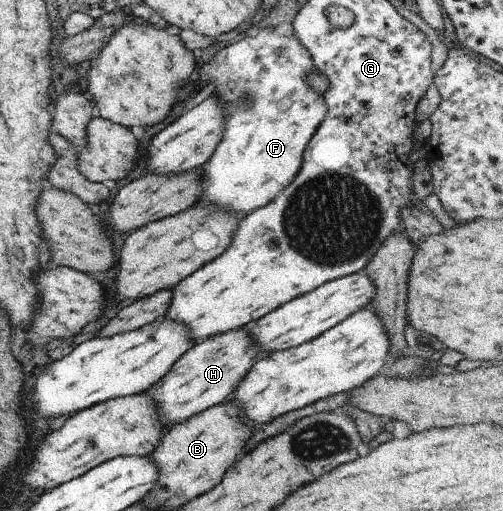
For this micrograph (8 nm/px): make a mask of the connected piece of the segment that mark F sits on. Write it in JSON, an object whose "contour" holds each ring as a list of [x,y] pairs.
{"contour":[[[274,29],[256,30],[253,35],[223,48],[208,64],[197,68],[193,79],[180,91],[182,99],[190,96],[193,91],[197,94],[204,86],[213,83],[215,90],[212,94],[217,95],[228,110],[223,138],[211,158],[201,166],[204,189],[199,203],[215,203],[222,209],[245,216],[271,202],[293,182],[302,167],[306,146],[328,113],[324,96],[307,84],[306,74],[313,69],[312,56],[298,38],[294,35],[279,36]]]}

